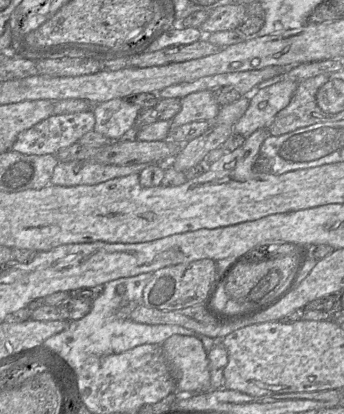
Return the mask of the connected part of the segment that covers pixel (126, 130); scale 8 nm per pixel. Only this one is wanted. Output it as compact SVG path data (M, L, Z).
M122 98L93 104L94 131L104 135L109 142L131 136L139 109L140 107Z

